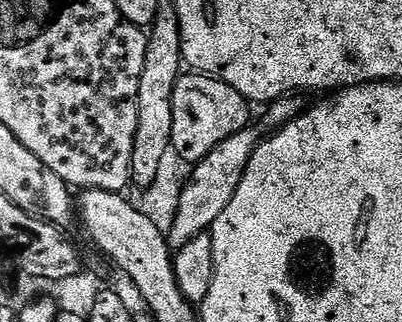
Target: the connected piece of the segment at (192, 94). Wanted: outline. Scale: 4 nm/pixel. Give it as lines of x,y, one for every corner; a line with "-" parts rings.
187,71
182,74
173,87
171,96
173,103
173,131
171,132
171,148
174,156
194,163
205,159
217,143
225,143
229,135
237,135
252,120
249,103
233,87
206,73

